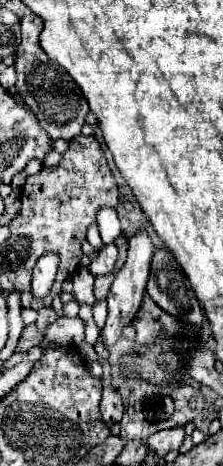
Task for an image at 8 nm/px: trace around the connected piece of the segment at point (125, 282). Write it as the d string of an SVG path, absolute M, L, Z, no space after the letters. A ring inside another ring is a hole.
M138 229L130 239L128 239L128 259L124 263L124 267L116 273L116 279L112 283L112 289L108 293L108 321L102 329L102 339L104 345L112 345L118 341L118 337L122 335L122 327L130 325L136 311L140 309L142 297L146 293L144 285L148 281L148 273L150 273L150 261L152 261L152 253L154 253L154 245L152 239L148 235L146 229Z

